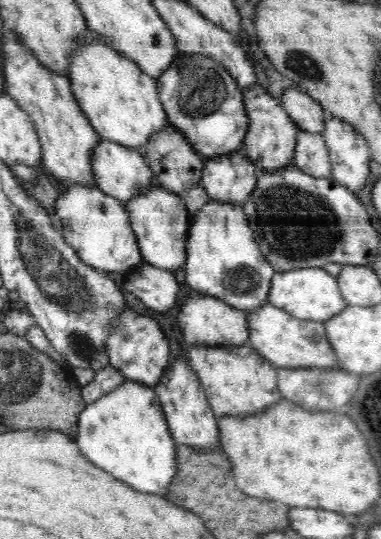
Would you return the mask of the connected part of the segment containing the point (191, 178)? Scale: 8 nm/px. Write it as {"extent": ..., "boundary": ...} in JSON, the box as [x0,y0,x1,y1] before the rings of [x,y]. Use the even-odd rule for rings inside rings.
{"extent":[142,124,205,195],"boundary":[[[170,124],[149,138],[147,145],[142,148],[142,153],[153,172],[155,182],[160,183],[166,191],[181,195],[194,185],[200,185],[205,159],[192,149],[184,134]]]}

